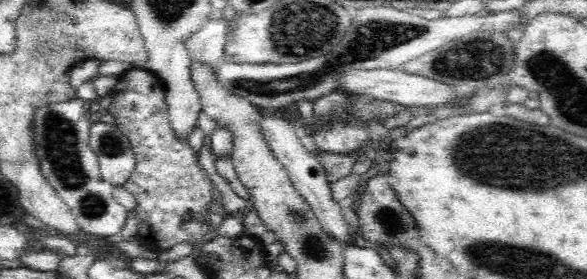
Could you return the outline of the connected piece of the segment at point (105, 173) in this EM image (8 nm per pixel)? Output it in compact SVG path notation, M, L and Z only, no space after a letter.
M92 122L89 146L99 158L103 179L111 186L124 187L136 166L129 139L114 124Z

